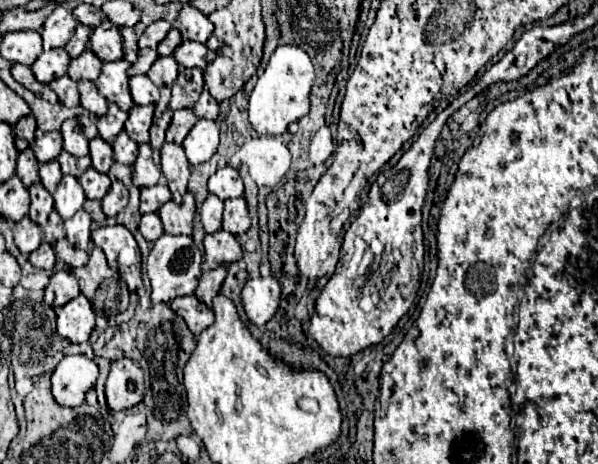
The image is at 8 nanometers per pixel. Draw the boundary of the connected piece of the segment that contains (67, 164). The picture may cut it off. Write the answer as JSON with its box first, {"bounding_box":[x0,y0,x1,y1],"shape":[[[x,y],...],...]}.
{"bounding_box":[58,150,91,178],"shape":[[[66,150],[58,156],[58,162],[62,166],[64,174],[72,174],[74,178],[80,178],[80,174],[84,174],[84,170],[91,166],[90,156],[76,157],[68,154]]]}

